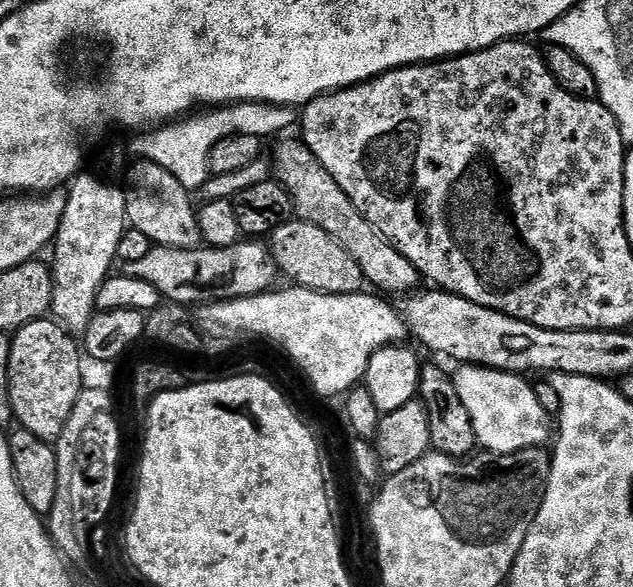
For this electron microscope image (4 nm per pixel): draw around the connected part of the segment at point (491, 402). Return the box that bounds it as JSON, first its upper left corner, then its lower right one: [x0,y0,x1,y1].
[454,364,554,455]

